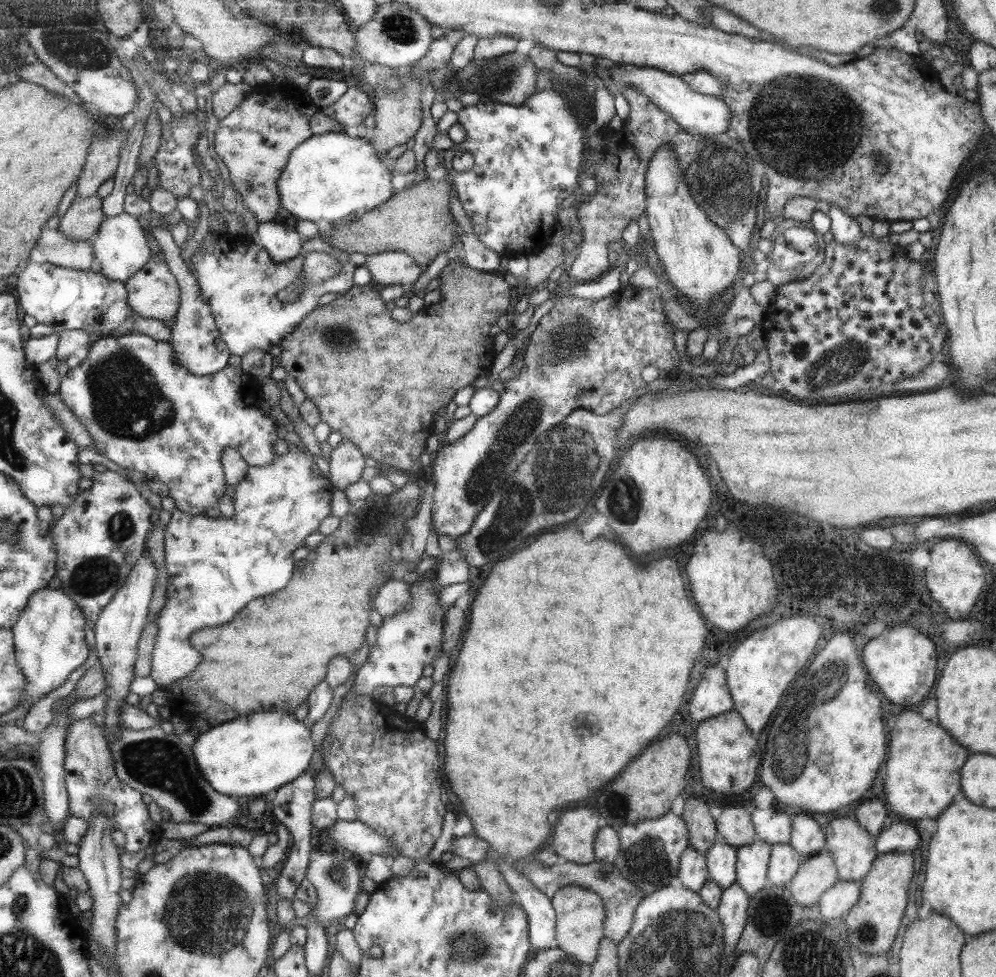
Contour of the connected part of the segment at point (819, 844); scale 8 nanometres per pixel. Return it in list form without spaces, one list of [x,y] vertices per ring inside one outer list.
[[[795,812],[792,822],[792,839],[789,840],[791,848],[801,858],[809,857],[819,852],[825,844],[825,836],[819,828],[819,824],[811,818],[809,812]]]

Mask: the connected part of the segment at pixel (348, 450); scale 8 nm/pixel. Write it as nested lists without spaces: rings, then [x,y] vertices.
[[[342,437],[331,451],[328,462],[329,480],[335,489],[343,491],[360,479],[364,458],[354,442]]]

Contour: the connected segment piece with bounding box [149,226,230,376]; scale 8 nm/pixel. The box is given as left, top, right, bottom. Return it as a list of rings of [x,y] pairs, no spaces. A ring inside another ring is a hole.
[[[153,226],[149,228],[150,237],[155,238],[158,246],[164,254],[164,262],[172,272],[172,276],[176,280],[176,284],[180,288],[180,305],[174,316],[173,327],[171,327],[171,337],[168,344],[172,346],[173,352],[176,353],[177,362],[181,364],[183,369],[187,369],[192,376],[206,376],[219,372],[228,366],[229,358],[228,348],[225,346],[219,331],[215,326],[213,316],[211,315],[207,302],[203,301],[199,292],[196,279],[187,266],[184,264],[180,256],[180,250],[175,246],[171,234],[165,228]]]

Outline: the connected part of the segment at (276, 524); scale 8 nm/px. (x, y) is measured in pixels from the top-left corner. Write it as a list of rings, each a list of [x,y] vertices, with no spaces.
[[[288,443],[287,453],[277,455],[265,467],[247,467],[245,477],[234,486],[232,497],[235,514],[231,518],[210,518],[173,509],[171,519],[164,526],[164,558],[167,584],[165,604],[157,615],[157,637],[151,653],[150,673],[157,688],[183,679],[199,662],[199,652],[189,644],[189,635],[197,629],[225,624],[249,600],[267,596],[288,584],[295,571],[291,554],[299,548],[305,536],[315,532],[319,522],[331,512],[331,484],[315,466],[307,449],[297,449]]]

